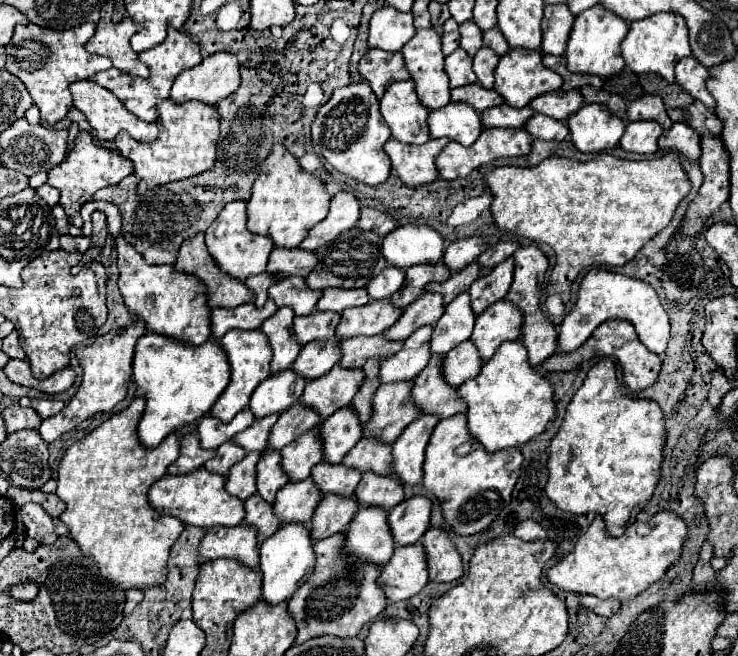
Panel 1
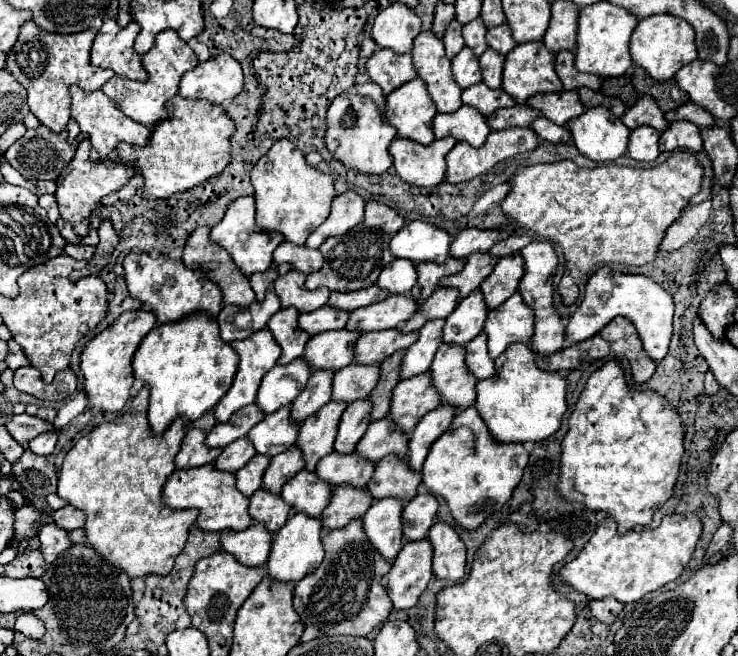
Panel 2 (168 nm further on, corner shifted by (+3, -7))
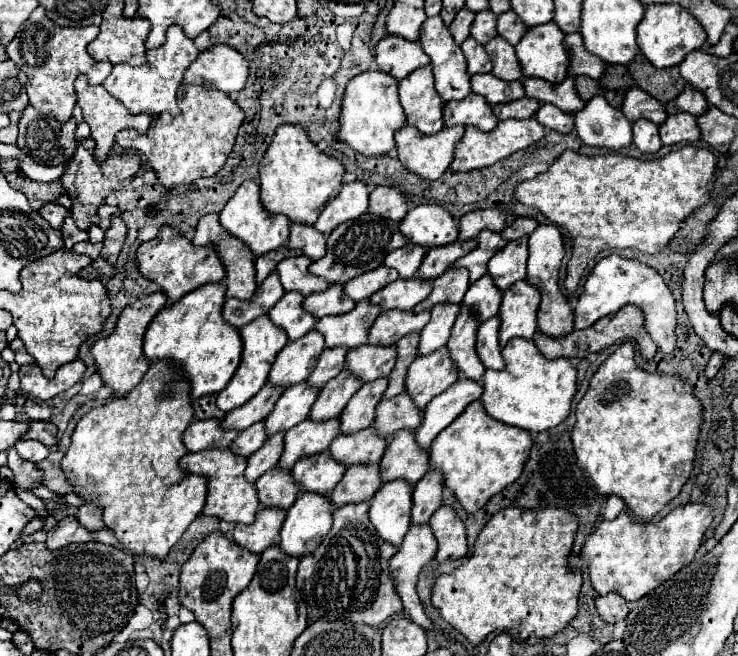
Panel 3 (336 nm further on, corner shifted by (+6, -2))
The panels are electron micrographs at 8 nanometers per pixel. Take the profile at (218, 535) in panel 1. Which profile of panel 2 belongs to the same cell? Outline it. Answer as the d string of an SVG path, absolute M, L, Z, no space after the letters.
M254 523L244 531L222 531L220 545L222 551L234 555L242 565L260 567L268 559L272 537L262 525Z

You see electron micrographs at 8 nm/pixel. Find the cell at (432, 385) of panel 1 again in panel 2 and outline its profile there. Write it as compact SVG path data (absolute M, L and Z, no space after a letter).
M442 343L434 355L430 375L432 385L436 387L444 405L456 409L466 409L474 405L476 379L472 377L472 373L468 373L464 365L464 347Z

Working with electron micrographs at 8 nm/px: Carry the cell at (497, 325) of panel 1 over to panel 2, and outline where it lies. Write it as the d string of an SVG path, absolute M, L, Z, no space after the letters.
M514 293L504 305L492 309L484 323L488 337L488 355L496 359L512 343L528 343L534 333L534 313L524 305L520 293Z

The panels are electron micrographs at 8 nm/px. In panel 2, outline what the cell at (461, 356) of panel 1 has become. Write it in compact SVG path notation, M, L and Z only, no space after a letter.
M480 333L478 337L474 337L466 345L466 367L468 367L468 371L478 381L482 381L486 377L492 377L492 373L494 373L494 361L488 357L484 333Z

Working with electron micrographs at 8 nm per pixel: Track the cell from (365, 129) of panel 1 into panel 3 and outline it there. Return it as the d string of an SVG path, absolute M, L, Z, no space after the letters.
M367 70L355 76L343 96L343 110L341 110L341 130L339 140L345 140L353 150L361 152L363 156L379 156L387 154L393 146L393 134L405 126L405 112L399 104L397 94L397 80L381 70Z

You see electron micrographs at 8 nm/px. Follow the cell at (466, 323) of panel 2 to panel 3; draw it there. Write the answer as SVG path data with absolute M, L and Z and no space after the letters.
M485 274L481 280L469 286L463 298L463 306L469 306L475 312L477 320L483 322L497 316L501 300L503 300L503 292L493 284L493 278Z

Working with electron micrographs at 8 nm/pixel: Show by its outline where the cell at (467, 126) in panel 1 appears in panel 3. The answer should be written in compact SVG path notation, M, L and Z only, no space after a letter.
M473 92L463 100L447 102L445 112L443 112L443 120L445 120L445 126L455 126L455 124L477 126L483 132L493 130L499 122L495 118L491 106L487 104L487 100L481 98L479 94L473 94Z

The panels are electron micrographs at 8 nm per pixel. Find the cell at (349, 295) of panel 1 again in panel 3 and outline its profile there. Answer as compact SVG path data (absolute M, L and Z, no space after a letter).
M381 266L381 268L375 268L373 272L365 272L361 276L355 276L353 280L349 280L345 284L345 294L351 296L355 302L359 302L363 298L369 298L371 294L375 294L377 290L381 290L383 286L387 286L389 282L393 282L397 278L399 278L399 274L393 268Z

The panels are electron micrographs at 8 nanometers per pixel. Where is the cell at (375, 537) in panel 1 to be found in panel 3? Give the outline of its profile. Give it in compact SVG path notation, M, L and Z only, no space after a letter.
M407 480L385 482L371 500L369 518L375 530L393 546L399 546L411 526L411 484Z

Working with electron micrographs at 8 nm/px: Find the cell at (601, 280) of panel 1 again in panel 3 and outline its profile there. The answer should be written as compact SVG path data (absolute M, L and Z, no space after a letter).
M611 254L603 260L599 260L597 266L593 268L591 276L587 278L583 292L579 296L579 302L575 306L575 328L577 330L589 328L599 318L617 312L625 304L635 304L635 306L643 308L647 332L651 334L651 338L655 340L657 348L663 354L671 354L675 350L675 342L677 342L677 336L675 336L677 312L675 312L675 298L673 298L669 286L657 274L657 270L653 270L651 266L637 262L637 260L621 258L617 254Z

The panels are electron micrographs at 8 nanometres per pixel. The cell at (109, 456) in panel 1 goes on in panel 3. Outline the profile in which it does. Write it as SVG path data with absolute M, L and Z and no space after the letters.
M157 360L149 366L143 380L125 396L113 398L105 406L89 410L71 436L71 446L61 462L69 482L75 484L75 492L87 502L101 504L107 528L119 538L121 546L133 554L149 554L163 558L183 536L187 526L197 518L205 506L207 478L181 470L179 460L187 448L183 444L183 432L193 420L193 404L189 392L189 380L183 372L173 368L169 360Z

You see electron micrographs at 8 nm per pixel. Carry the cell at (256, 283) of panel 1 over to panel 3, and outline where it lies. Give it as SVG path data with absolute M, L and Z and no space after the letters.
M281 246L281 248L277 248L275 252L267 252L267 254L263 254L263 256L259 256L257 258L257 284L261 284L261 280L265 280L271 272L275 272L275 266L283 260L283 258L287 258L287 256L291 256L291 252L293 250L289 250L287 246Z

